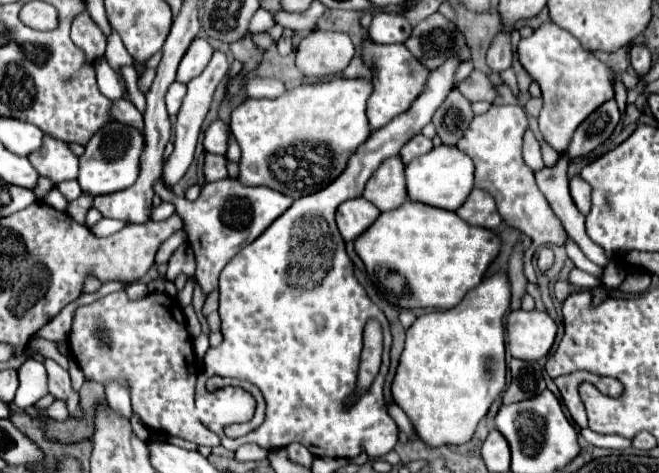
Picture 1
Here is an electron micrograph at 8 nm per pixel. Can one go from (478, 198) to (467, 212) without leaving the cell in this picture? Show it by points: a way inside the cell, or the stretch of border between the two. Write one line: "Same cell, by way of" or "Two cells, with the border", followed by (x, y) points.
Same cell, by way of (470, 204)

